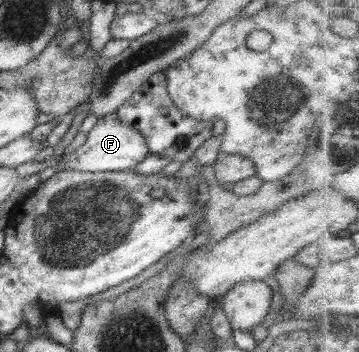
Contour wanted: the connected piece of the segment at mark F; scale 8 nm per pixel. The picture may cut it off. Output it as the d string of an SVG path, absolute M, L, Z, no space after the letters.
M117 113L104 114L98 117L86 134L86 140L72 153L60 156L58 165L38 172L40 184L53 173L63 170L81 172L129 171L135 169L149 155L143 135L130 124L122 123Z

